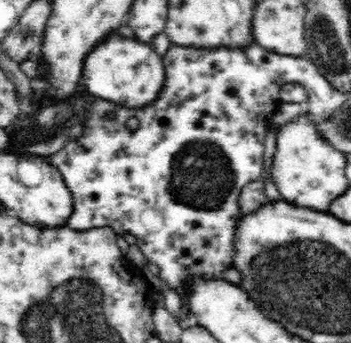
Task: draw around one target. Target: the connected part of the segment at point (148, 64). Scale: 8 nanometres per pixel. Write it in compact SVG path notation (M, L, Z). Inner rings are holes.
M110 31L104 35L98 44L94 44L82 61L79 82L85 86L92 97L108 99L116 103L122 103L129 107L140 106L154 98L155 92L159 89L163 79L163 60L160 54L156 54L150 42L142 41L136 36L128 38L122 36L118 31Z

